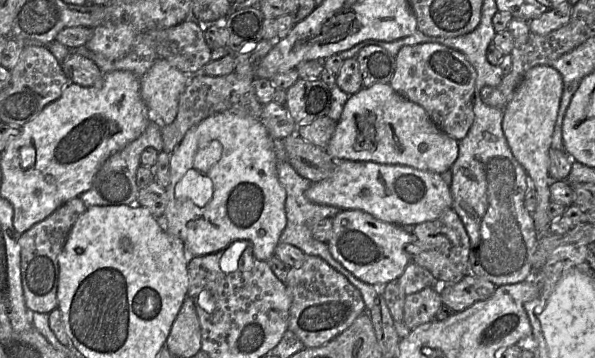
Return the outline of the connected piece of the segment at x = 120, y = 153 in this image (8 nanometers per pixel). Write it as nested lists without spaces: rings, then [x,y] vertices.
[[[152,120],[137,139],[111,154],[103,162],[94,176],[91,188],[79,196],[86,208],[90,206],[128,205],[137,199],[136,171],[141,165],[140,155],[148,147],[152,147],[158,152],[163,150],[161,126],[161,123]]]

